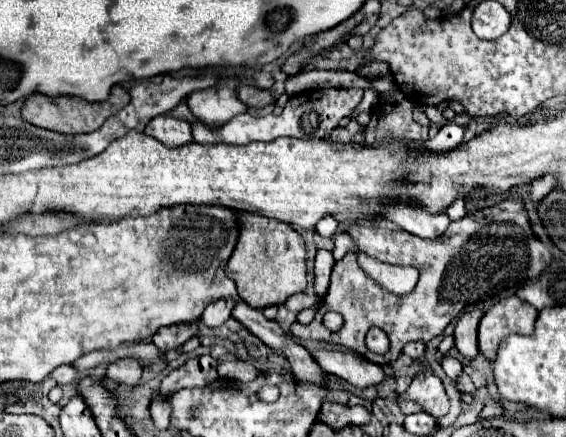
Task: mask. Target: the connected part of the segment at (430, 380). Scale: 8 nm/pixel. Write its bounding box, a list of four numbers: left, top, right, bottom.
[404,368,448,420]

